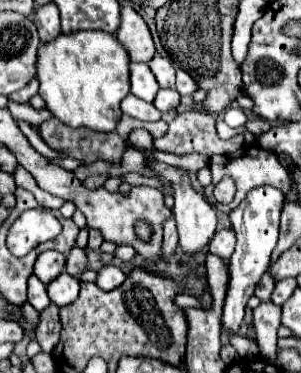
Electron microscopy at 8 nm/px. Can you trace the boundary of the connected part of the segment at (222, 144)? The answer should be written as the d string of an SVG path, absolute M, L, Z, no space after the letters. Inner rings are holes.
M185 111L179 113L171 125L169 131L155 139L157 151L169 151L175 155L185 153L203 153L207 157L211 155L229 155L243 147L245 139L243 135L235 135L231 139L221 139L215 129L215 115L205 111ZM181 117L193 117L193 119L181 119Z

